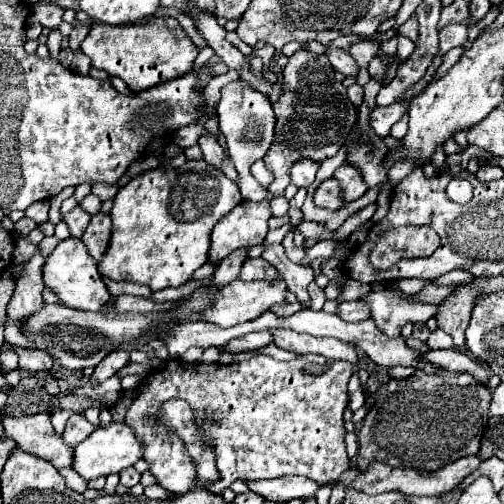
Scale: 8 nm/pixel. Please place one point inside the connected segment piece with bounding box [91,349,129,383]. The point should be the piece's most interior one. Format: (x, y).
(119, 357)

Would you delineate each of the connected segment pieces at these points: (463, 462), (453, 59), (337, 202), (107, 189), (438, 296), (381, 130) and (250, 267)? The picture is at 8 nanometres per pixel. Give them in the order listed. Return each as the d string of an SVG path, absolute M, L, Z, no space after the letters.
M479 455L463 457L463 459L457 459L457 461L449 463L449 465L445 465L443 469L439 469L439 471L435 471L431 475L425 475L425 473L419 475L415 469L409 469L409 471L407 469L395 469L395 467L389 467L385 463L375 461L375 463L371 463L367 473L359 473L357 469L349 469L339 477L339 481L343 481L345 487L353 485L355 489L359 489L363 493L369 493L369 495L379 495L379 493L397 489L397 491L403 491L407 495L437 495L437 497L441 497L441 495L449 493L451 489L455 489L467 475L471 475L479 467L479 461L481 461Z
M455 47L455 49L447 51L447 53L445 53L445 57L443 57L445 61L439 65L437 73L433 75L433 81L435 81L435 79L439 79L439 77L443 77L443 75L445 75L445 73L447 73L447 71L449 71L449 69L451 69L451 67L453 67L457 61L459 61L461 53L463 53L463 47Z
M327 179L323 181L315 193L313 193L313 203L317 207L323 207L323 209L341 209L343 207L343 201L341 201L341 195L339 195L339 183L335 179Z
M95 183L92 185L91 192L102 202L112 199L118 192L118 184L107 185L104 183Z
M427 285L415 295L403 295L403 299L405 301L421 301L421 303L435 303L435 305L439 305L451 293L451 289L453 289L451 285L443 285L443 287Z
M401 101L401 103L391 103L387 107L375 107L369 119L369 125L373 127L373 131L381 137L389 135L393 123L397 123L405 113L407 113L409 101Z
M263 257L259 259L245 259L239 279L243 281L253 281L253 279L273 279L277 273L275 267L271 267L271 263L267 263Z

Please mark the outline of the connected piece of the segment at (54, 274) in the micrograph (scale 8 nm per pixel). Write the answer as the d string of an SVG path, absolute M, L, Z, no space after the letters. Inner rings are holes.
M75 237L59 241L59 245L51 251L51 255L47 257L47 261L43 265L43 283L51 291L55 291L55 295L59 297L61 303L65 303L67 307L73 307L73 309L99 311L111 299L105 283L101 281L101 275L97 271L97 263L87 253L83 241L75 239Z

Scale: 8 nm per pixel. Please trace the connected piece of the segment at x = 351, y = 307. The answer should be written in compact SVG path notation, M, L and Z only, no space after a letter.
M343 301L339 303L339 309L337 309L339 317L343 321L363 321L363 319L369 319L369 307L361 301Z

